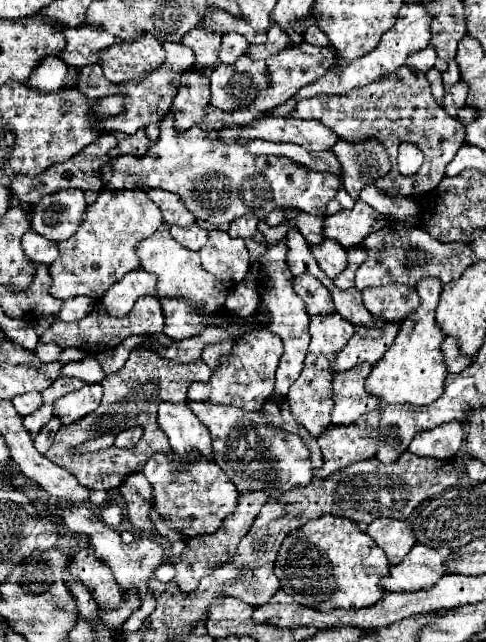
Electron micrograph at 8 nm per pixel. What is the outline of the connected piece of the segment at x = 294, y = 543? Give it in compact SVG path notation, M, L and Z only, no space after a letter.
M326 514L318 520L304 524L302 528L292 530L284 538L274 564L274 574L280 580L280 588L288 596L292 596L298 604L308 606L316 612L334 612L334 610L360 610L376 604L386 594L380 584L390 572L386 554L372 542L372 538L368 538L366 532L360 530L356 522Z

